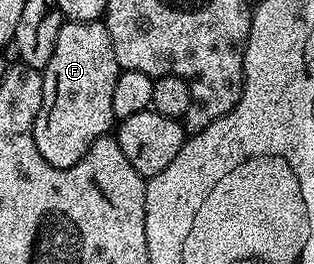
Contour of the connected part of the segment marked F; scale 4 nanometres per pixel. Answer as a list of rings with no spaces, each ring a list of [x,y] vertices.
[[[65,20],[62,31],[58,31],[58,43],[54,43],[54,55],[50,55],[50,63],[42,72],[42,103],[34,119],[34,143],[46,163],[69,169],[114,125],[114,83],[118,83],[122,70],[114,59],[103,20]]]

